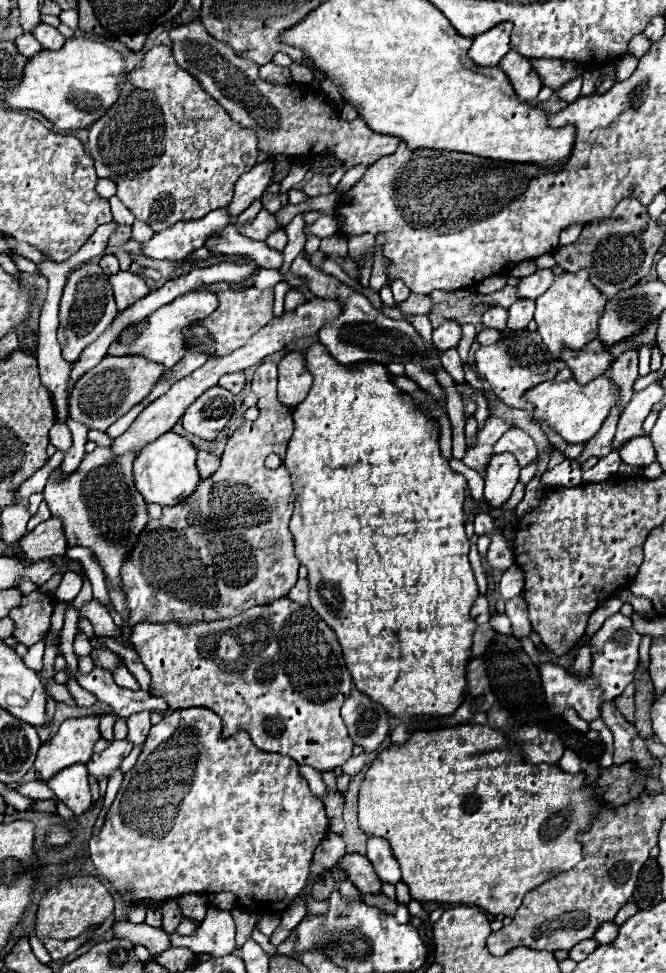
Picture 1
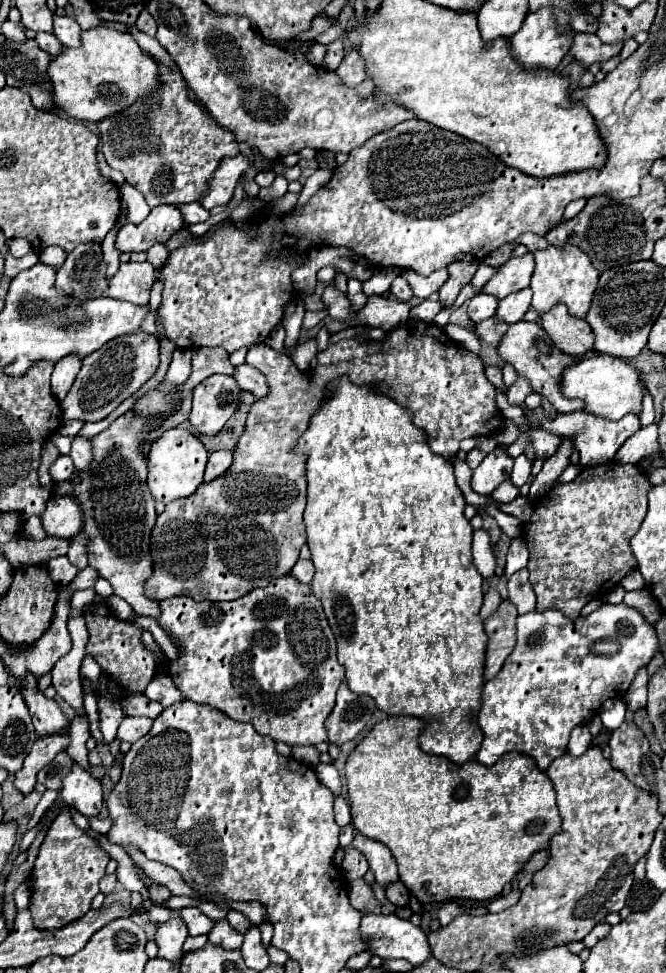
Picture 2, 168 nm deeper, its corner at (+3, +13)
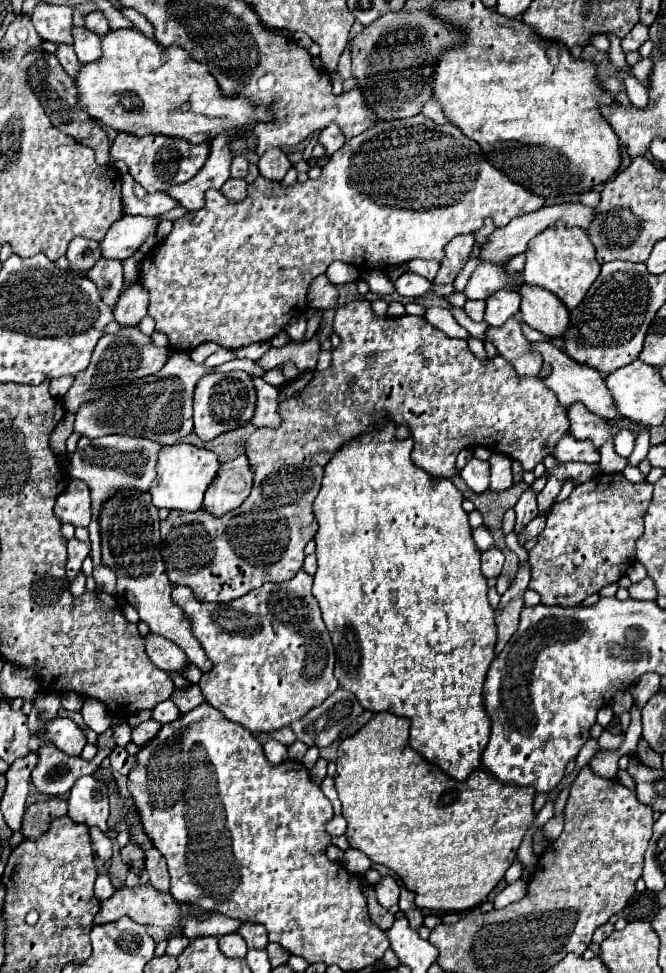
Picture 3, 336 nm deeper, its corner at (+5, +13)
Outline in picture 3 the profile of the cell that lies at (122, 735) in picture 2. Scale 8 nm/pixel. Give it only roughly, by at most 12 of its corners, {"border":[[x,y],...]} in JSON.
{"border":[[153,719],[133,729],[133,743],[145,747],[155,739],[161,723]]}

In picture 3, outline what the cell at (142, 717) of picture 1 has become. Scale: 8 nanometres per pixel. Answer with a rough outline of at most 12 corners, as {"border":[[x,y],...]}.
{"border":[[171,699],[153,707],[153,719],[163,725],[181,717]]}

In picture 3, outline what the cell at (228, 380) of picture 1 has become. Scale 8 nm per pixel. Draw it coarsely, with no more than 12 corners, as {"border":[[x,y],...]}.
{"border":[[255,377],[255,427],[279,427],[279,391]]}

